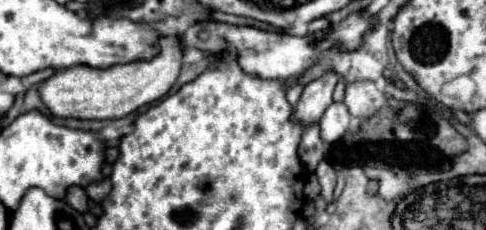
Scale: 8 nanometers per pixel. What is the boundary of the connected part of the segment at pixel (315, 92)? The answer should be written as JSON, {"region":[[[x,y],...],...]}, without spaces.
{"region":[[[326,73],[324,77],[308,83],[300,95],[300,101],[294,107],[292,121],[300,123],[302,129],[308,125],[316,125],[320,117],[324,115],[324,109],[332,103],[332,93],[338,83],[338,77],[334,73]]]}

